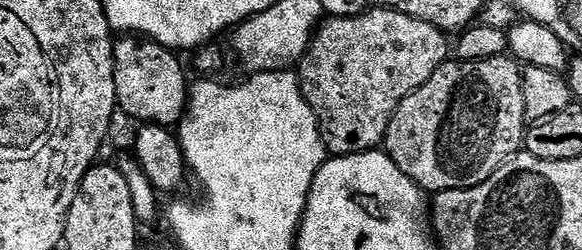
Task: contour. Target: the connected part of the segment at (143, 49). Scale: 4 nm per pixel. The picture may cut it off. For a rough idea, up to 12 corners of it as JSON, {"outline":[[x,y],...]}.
{"outline":[[113,45],[119,113],[175,127],[190,78],[168,47]]}

